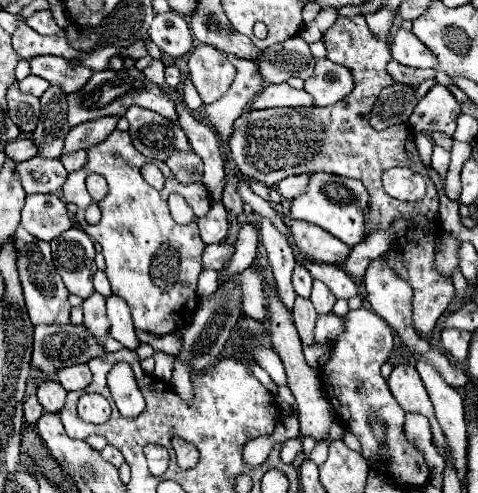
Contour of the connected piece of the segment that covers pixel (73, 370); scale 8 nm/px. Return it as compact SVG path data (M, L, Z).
M70 365L70 367L64 367L62 371L58 371L56 379L60 381L60 385L66 391L78 391L78 389L86 389L90 385L92 375L90 375L88 365Z

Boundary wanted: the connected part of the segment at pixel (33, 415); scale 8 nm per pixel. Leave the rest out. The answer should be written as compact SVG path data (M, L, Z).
M32 395L32 397L25 399L24 421L26 421L26 425L34 425L34 423L40 419L40 415L42 415L42 405L38 403L36 395Z

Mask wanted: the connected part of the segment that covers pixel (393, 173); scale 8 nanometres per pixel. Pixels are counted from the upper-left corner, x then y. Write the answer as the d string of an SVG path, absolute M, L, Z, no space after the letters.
M388 169L382 175L384 189L390 197L402 201L418 201L426 195L426 187L422 183L422 175L410 169Z

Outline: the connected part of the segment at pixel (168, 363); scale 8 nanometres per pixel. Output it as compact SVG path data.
M154 350L152 356L156 363L156 372L154 372L155 377L158 377L158 379L162 379L163 381L169 383L172 377L175 357L171 357L171 355L159 350Z

